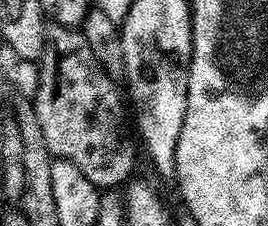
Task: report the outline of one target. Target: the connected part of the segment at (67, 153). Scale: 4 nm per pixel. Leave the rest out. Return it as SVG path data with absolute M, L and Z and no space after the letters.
M49 25L44 41L34 105L46 149L56 158L70 160L90 184L123 187L133 177L136 150L124 127L124 102L112 83L113 75L90 52L79 29Z

